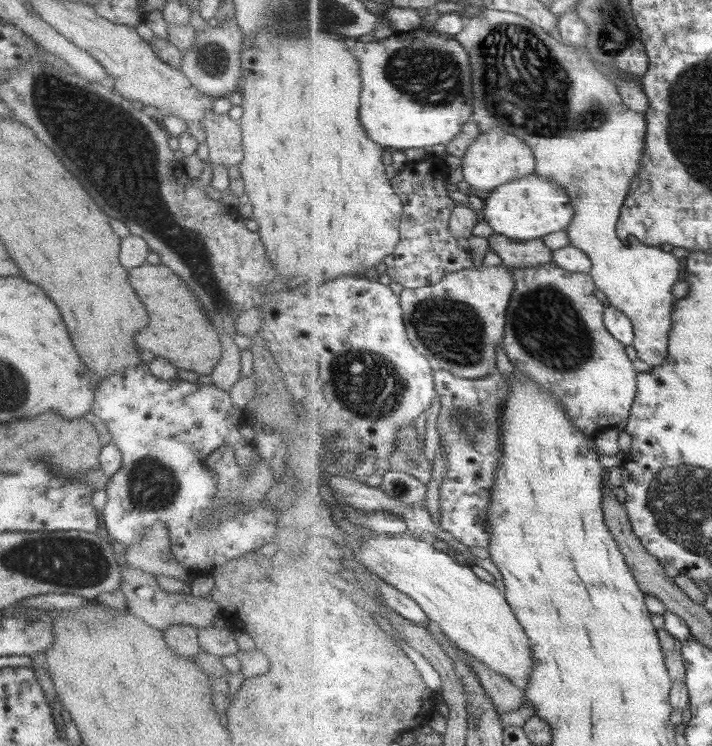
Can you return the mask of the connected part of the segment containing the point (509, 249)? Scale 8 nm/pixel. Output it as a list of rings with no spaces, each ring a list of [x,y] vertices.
[[[502,234],[489,236],[490,248],[502,259],[506,267],[527,268],[553,261],[554,250],[541,239],[511,240]]]

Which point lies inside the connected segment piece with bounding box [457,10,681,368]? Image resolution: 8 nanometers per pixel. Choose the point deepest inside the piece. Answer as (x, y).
(596, 138)

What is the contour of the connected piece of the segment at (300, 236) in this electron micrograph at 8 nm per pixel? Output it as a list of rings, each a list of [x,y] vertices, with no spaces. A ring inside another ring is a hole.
[[[261,29],[254,34],[248,34],[242,40],[240,73],[243,76],[243,85],[239,90],[242,96],[240,105],[242,115],[238,124],[244,155],[238,163],[238,167],[244,192],[252,206],[251,218],[259,224],[259,230],[256,233],[261,238],[261,242],[265,242],[263,244],[265,258],[269,258],[269,262],[275,268],[275,272],[279,274],[279,278],[287,278],[287,280],[299,278],[299,282],[307,282],[307,284],[325,284],[344,276],[365,277],[367,270],[384,262],[396,251],[397,245],[400,243],[400,224],[404,201],[396,193],[396,189],[391,186],[391,180],[387,180],[385,162],[383,162],[385,148],[368,137],[368,132],[360,121],[362,76],[360,64],[350,50],[351,47],[352,44],[349,45],[347,40],[341,38],[337,33],[327,33],[326,31],[319,31],[319,33],[311,31],[311,33],[305,33],[303,38],[291,38],[290,34],[278,34],[278,32],[268,32],[267,29]]]

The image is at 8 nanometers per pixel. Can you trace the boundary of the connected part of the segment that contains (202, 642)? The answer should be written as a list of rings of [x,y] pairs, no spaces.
[[[211,626],[199,628],[196,632],[201,651],[219,657],[228,657],[238,651],[235,642],[236,631],[231,627],[216,628]]]

